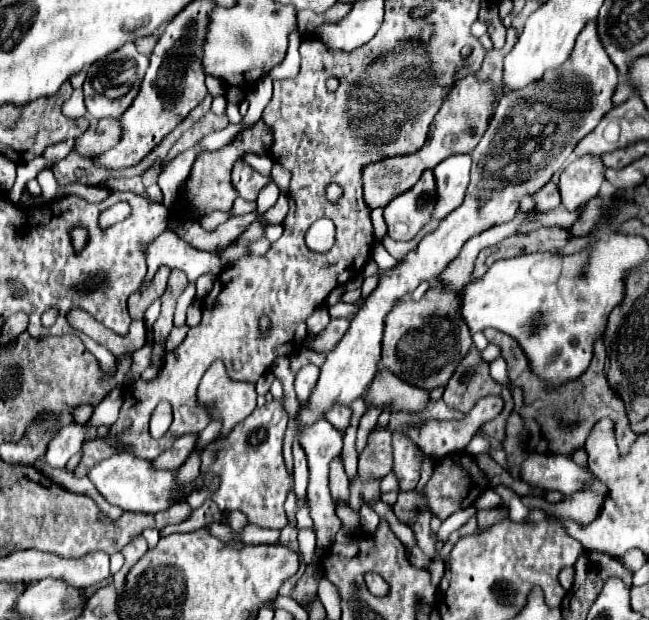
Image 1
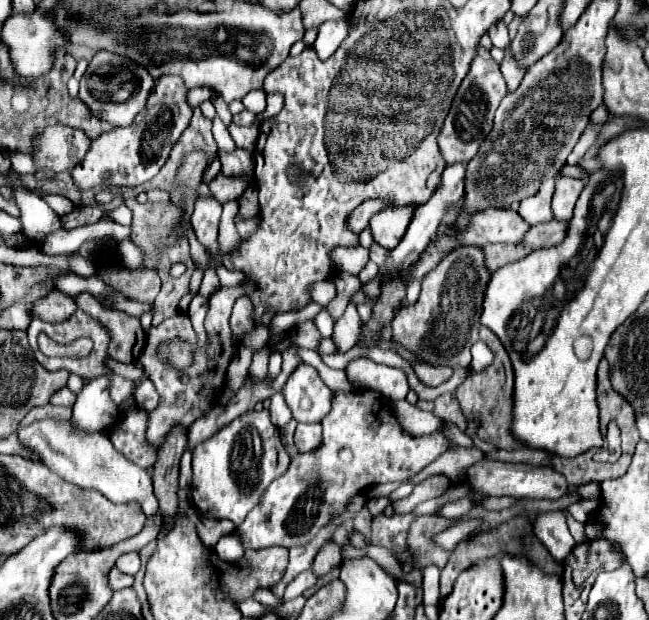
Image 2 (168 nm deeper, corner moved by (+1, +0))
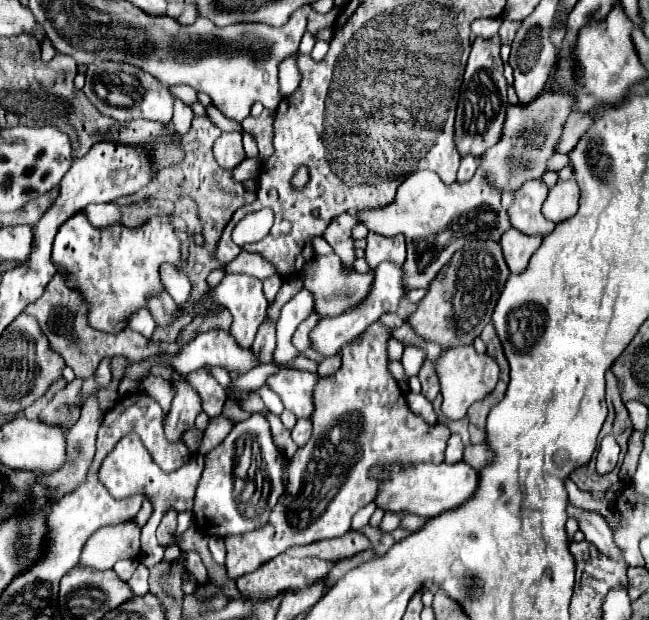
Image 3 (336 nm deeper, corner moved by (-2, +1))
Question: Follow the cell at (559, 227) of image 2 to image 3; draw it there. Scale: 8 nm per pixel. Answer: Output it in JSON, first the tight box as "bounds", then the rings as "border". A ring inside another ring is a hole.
{"bounds":[500,228,544,272],"border":[[[510,228],[500,240],[500,246],[502,246],[510,272],[522,272],[528,266],[532,252],[542,244],[542,240],[544,240],[544,236],[528,236],[528,234],[522,234],[522,232]]]}

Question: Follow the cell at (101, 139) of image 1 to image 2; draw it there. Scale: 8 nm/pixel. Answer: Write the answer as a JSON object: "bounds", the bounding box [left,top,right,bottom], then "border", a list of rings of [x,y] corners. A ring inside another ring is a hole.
{"bounds":[31,125,91,171],"border":[[[55,125],[45,127],[33,137],[35,151],[31,153],[35,171],[71,171],[87,153],[91,141],[81,129]]]}

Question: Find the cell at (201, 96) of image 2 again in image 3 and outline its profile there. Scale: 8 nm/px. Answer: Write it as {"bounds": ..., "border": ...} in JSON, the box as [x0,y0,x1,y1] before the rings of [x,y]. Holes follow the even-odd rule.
{"bounds":[171,95,194,136],"border":[[[172,95],[172,98],[174,99],[174,104],[171,122],[174,125],[174,130],[183,136],[191,127],[194,113],[189,105],[175,98],[174,95]]]}

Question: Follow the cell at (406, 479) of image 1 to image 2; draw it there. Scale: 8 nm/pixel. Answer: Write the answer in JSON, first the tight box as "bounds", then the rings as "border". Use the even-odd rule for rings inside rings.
{"bounds":[233,389,451,549],"border":[[[357,389],[353,393],[333,393],[331,411],[321,421],[323,441],[321,447],[313,453],[297,453],[291,457],[289,469],[275,479],[265,491],[263,501],[247,515],[247,519],[235,527],[233,535],[239,537],[243,549],[265,549],[265,547],[295,547],[309,543],[327,523],[339,519],[351,499],[379,483],[389,481],[407,481],[417,475],[423,467],[435,461],[445,449],[451,445],[441,433],[433,433],[433,437],[409,437],[401,425],[397,425],[397,417],[389,413],[389,399],[381,397],[381,393],[373,393],[369,389]]]}

